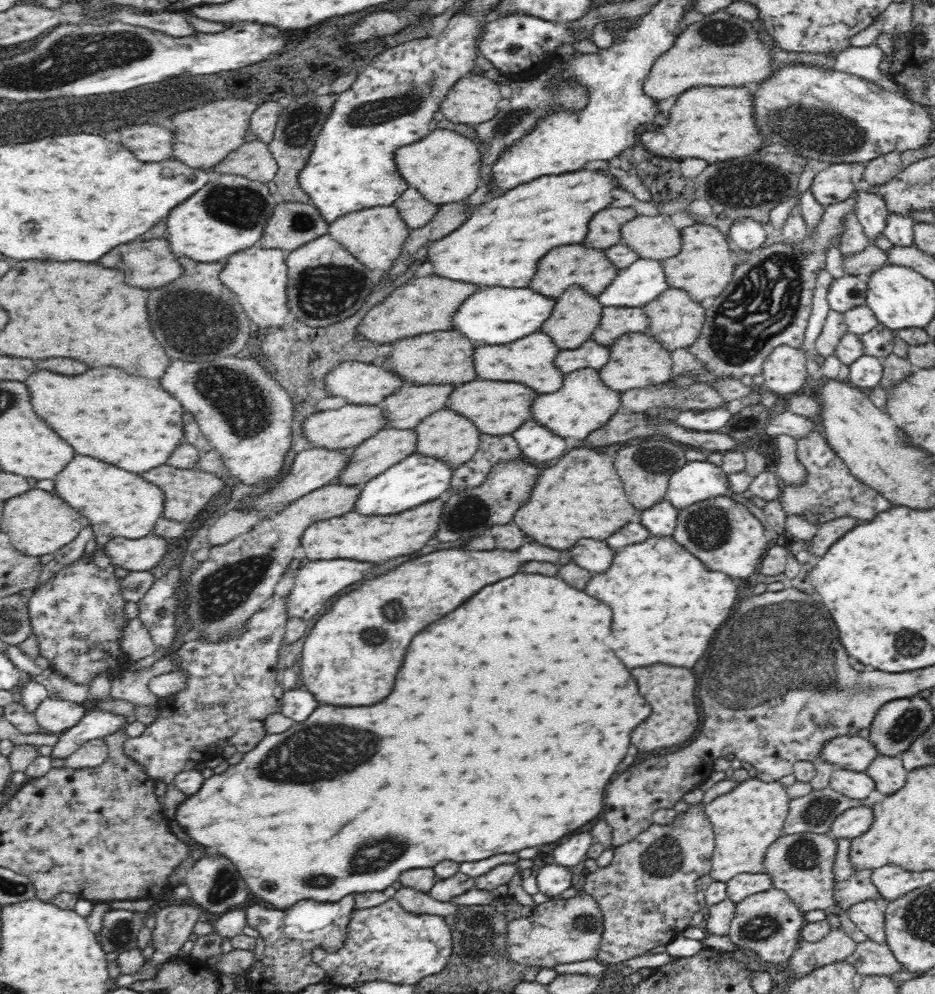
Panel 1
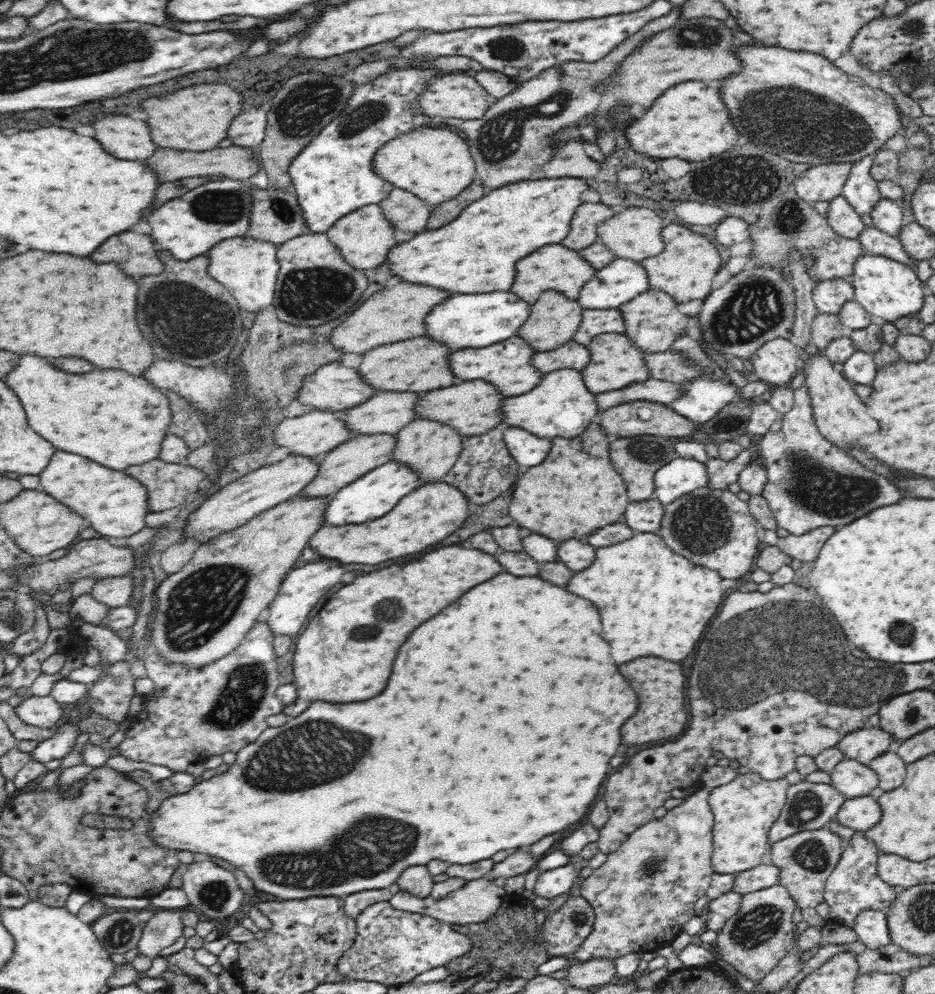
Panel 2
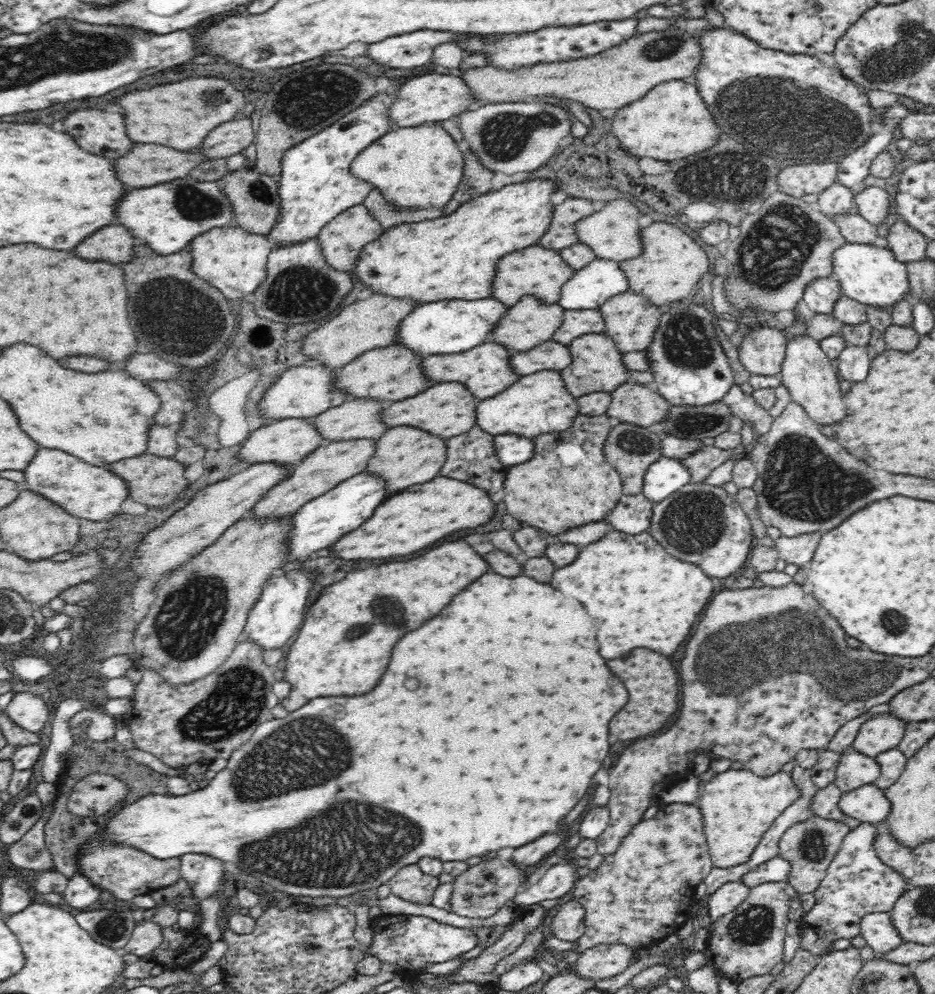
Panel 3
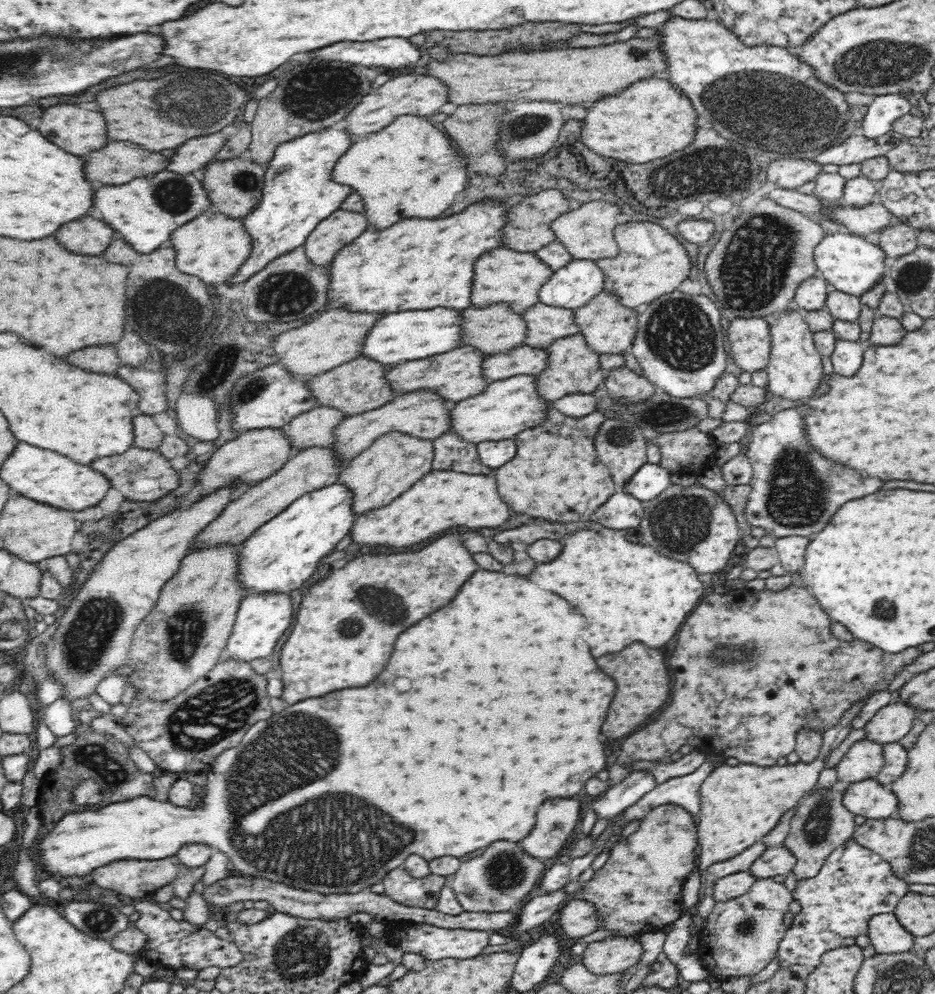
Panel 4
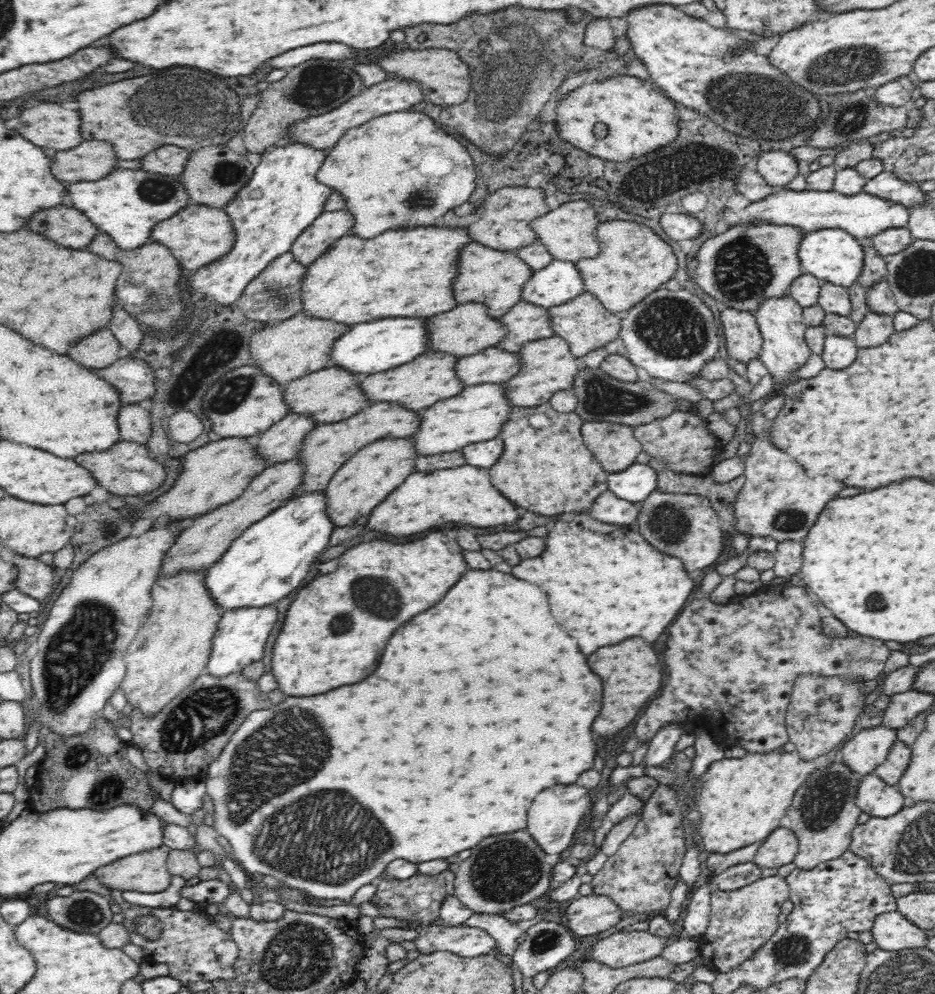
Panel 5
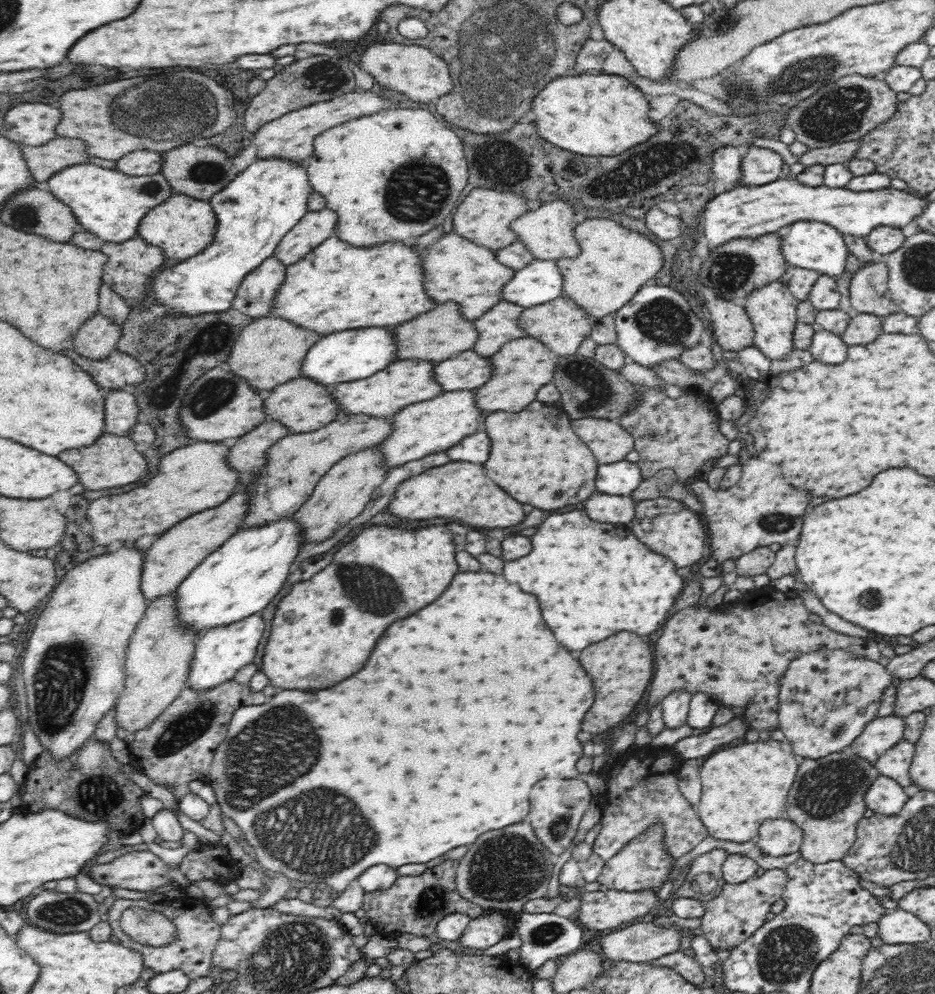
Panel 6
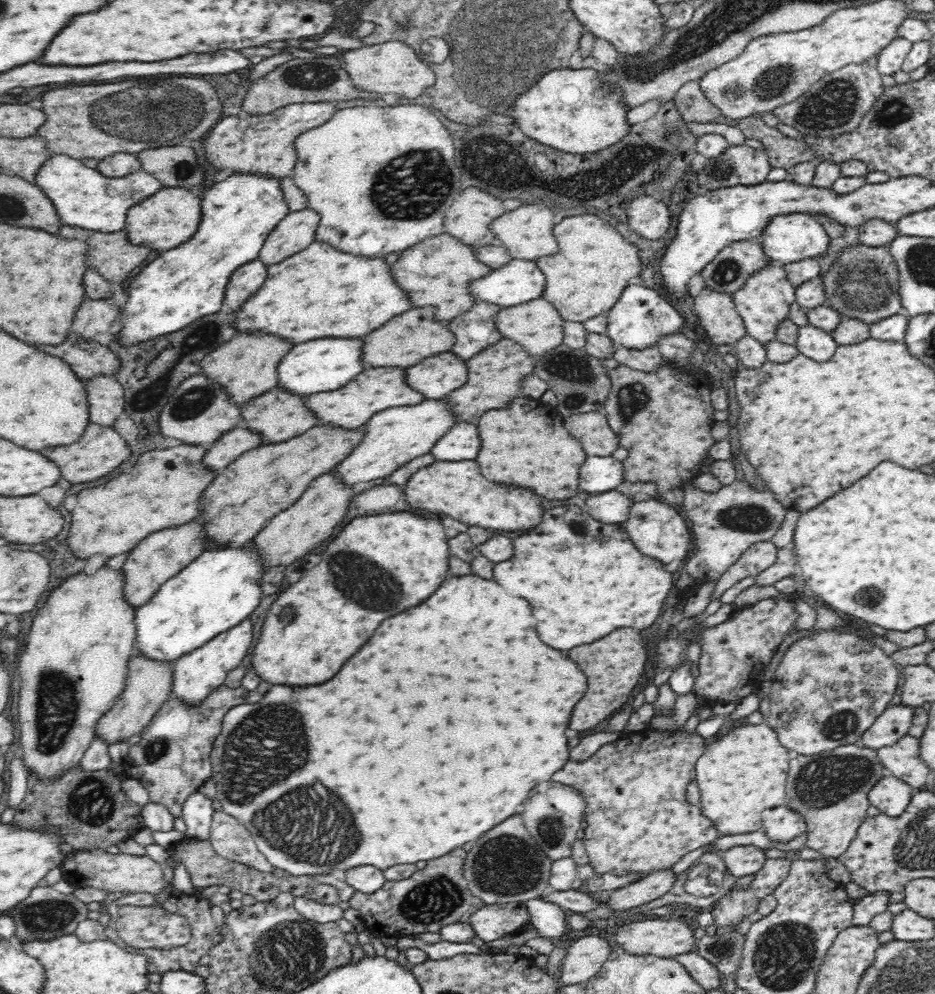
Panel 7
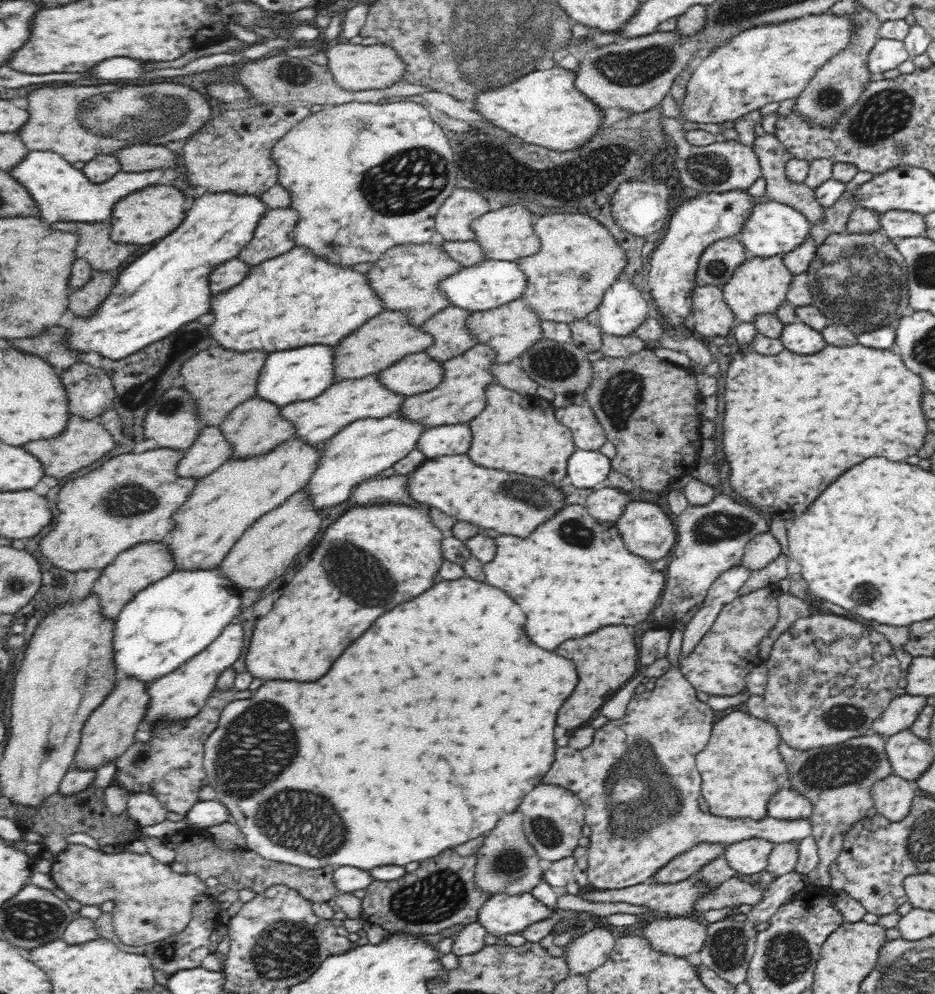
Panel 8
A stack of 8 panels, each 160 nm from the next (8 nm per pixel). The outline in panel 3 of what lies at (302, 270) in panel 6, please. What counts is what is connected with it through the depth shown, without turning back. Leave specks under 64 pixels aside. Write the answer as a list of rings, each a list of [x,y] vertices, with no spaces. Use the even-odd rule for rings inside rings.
[[[547,176],[536,180],[528,180],[522,184],[510,184],[496,192],[488,192],[478,196],[466,204],[462,204],[448,216],[435,218],[414,224],[402,224],[396,228],[385,230],[378,240],[365,246],[355,262],[354,274],[386,296],[394,298],[412,298],[420,302],[438,302],[438,300],[478,300],[484,296],[492,296],[492,282],[496,274],[496,262],[510,252],[528,248],[536,244],[552,224],[553,205],[550,198],[557,192],[556,181]]]

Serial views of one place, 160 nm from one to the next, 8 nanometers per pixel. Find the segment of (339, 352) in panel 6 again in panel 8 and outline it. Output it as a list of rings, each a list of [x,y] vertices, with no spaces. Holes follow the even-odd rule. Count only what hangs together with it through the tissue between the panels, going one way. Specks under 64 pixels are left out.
[[[312,344],[306,348],[270,354],[266,358],[262,376],[258,380],[257,396],[283,407],[301,400],[310,400],[322,394],[337,381],[335,378],[335,347]]]

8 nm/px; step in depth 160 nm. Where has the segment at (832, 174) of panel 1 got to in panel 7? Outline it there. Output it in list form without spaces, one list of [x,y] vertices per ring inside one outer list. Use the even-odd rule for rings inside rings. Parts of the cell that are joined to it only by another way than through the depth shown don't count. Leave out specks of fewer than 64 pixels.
[[[730,145],[724,154],[716,160],[698,158],[691,163],[695,165],[694,171],[697,172],[695,179],[698,185],[706,185],[710,189],[729,188],[737,185],[754,187],[756,184],[767,182],[768,175],[773,169],[769,157],[764,151],[756,150],[747,145]]]

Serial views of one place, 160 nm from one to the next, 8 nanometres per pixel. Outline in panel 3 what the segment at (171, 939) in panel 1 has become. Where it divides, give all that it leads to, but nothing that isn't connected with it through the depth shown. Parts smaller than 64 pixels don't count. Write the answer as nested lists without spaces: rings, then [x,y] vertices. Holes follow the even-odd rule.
[[[149,917],[145,918],[134,927],[134,932],[122,953],[128,952],[149,959],[164,940],[163,928]]]

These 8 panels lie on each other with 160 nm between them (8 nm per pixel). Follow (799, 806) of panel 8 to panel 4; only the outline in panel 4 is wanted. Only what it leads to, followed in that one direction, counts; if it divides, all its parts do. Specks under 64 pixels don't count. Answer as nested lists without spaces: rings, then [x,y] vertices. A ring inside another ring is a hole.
[[[768,847],[751,864],[748,873],[754,875],[757,879],[772,879],[780,874],[787,875],[793,870],[796,863],[792,851],[786,849],[786,847]]]

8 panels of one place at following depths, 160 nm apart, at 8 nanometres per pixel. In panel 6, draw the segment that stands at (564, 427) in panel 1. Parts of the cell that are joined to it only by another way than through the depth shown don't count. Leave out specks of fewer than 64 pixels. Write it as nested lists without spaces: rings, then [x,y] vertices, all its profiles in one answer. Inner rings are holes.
[[[474,390],[444,391],[436,398],[409,404],[392,417],[394,432],[380,444],[385,463],[393,469],[411,460],[447,451],[468,436],[482,431],[480,426],[485,424],[486,417],[486,410],[477,407]]]

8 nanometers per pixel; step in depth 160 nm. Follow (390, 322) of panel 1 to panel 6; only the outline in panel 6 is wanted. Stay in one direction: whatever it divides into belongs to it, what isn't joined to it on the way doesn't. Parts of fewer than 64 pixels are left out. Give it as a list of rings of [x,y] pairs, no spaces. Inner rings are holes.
[[[276,316],[256,319],[245,328],[240,338],[236,340],[225,367],[246,379],[248,384],[258,391],[272,390],[279,384],[302,376],[301,370],[305,356],[310,348],[324,336]]]

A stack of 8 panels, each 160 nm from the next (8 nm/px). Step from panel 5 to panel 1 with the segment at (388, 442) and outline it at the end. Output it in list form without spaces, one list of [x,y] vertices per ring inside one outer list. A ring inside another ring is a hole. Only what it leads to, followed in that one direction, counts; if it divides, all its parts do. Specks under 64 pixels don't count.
[[[447,406],[428,415],[415,430],[418,433],[416,453],[433,456],[456,467],[476,454],[482,440],[482,433],[469,418]]]

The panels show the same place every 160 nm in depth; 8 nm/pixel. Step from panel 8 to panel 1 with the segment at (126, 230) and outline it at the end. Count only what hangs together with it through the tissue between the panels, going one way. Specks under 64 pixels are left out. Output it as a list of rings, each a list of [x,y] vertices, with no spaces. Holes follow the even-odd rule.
[[[254,246],[230,256],[221,270],[221,281],[238,298],[248,320],[259,327],[280,328],[293,320],[288,305],[289,280],[285,255],[282,249]]]

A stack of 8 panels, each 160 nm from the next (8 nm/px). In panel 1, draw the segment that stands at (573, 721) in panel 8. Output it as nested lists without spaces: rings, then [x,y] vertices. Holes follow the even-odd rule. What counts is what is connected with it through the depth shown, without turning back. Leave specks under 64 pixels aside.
[[[656,664],[654,668],[636,668],[632,676],[638,680],[638,688],[646,702],[652,706],[652,716],[634,730],[632,744],[644,752],[676,746],[690,740],[700,726],[698,704],[694,702],[696,680],[688,668],[670,668],[666,664]]]

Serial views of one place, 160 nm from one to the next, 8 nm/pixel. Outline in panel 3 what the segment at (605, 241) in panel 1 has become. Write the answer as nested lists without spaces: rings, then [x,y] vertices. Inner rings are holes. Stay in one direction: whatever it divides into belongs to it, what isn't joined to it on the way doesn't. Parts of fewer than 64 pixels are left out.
[[[570,198],[563,204],[556,205],[550,230],[546,232],[546,236],[542,236],[538,244],[561,251],[578,243],[580,236],[576,225],[595,212],[592,202],[584,198]]]

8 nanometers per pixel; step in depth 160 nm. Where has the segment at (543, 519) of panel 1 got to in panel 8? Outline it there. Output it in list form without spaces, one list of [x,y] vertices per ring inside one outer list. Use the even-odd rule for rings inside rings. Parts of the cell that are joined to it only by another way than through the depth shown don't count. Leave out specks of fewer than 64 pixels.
[[[500,383],[489,384],[486,389],[487,405],[469,422],[474,434],[470,458],[482,468],[516,472],[558,484],[568,481],[567,464],[577,451],[572,432],[555,415],[551,401],[534,395],[522,395]]]

